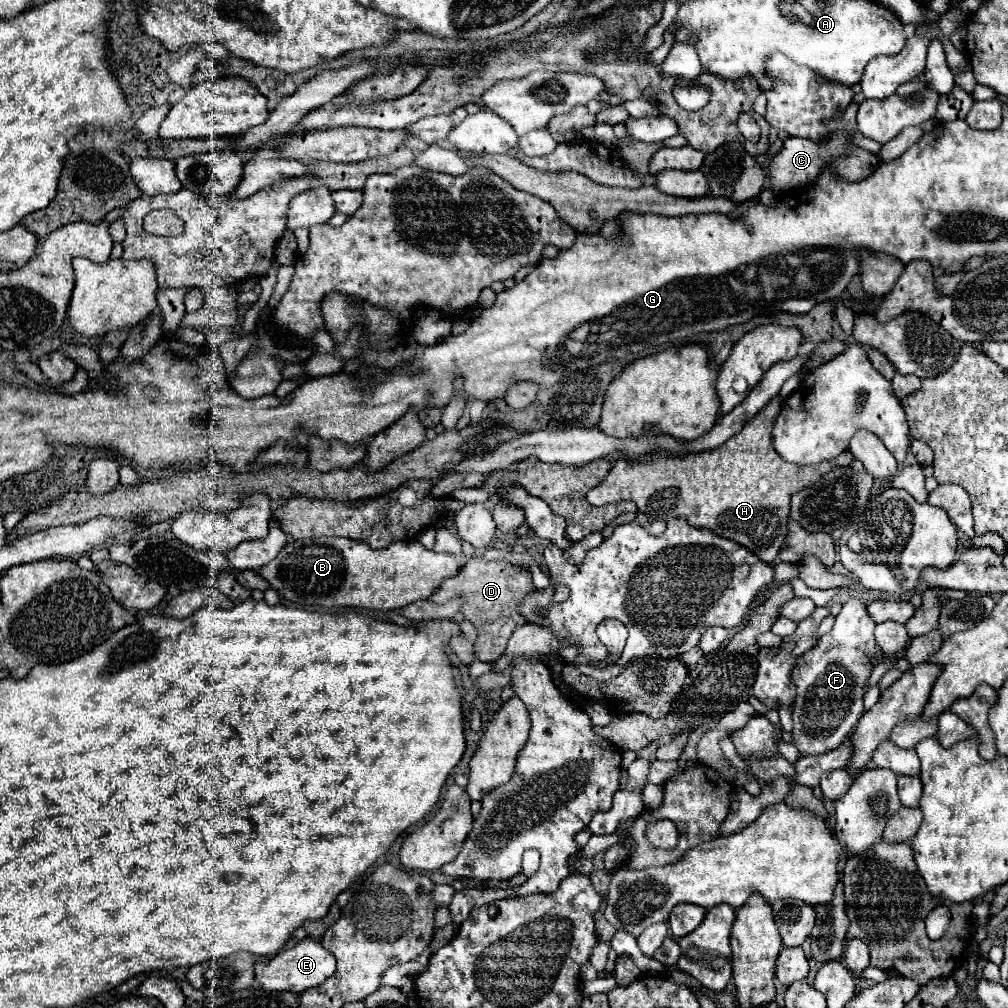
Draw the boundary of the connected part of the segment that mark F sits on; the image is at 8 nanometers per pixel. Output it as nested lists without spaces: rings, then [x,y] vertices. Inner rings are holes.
[[[852,596],[836,616],[834,628],[798,660],[798,668],[792,676],[792,682],[798,688],[792,706],[792,734],[802,756],[822,754],[840,746],[858,724],[864,712],[862,688],[872,674],[872,664],[882,658],[874,640],[874,626],[872,618],[868,618],[866,604]]]

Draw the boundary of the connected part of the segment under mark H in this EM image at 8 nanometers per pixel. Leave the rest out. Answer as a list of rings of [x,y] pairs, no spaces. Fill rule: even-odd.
[[[776,396],[758,416],[754,416],[738,436],[732,436],[724,446],[700,452],[700,454],[688,454],[688,456],[648,456],[646,460],[630,460],[620,458],[612,462],[612,468],[604,482],[594,486],[586,498],[594,506],[604,506],[620,500],[634,500],[638,504],[638,510],[644,512],[650,520],[664,520],[668,522],[674,516],[688,518],[692,526],[708,528],[716,532],[718,536],[730,538],[740,542],[742,546],[748,546],[754,554],[758,554],[764,562],[774,562],[782,542],[788,532],[788,512],[790,512],[790,496],[792,492],[798,492],[806,488],[808,484],[820,480],[822,474],[836,466],[848,466],[852,462],[852,454],[844,450],[844,454],[836,456],[832,462],[820,462],[820,466],[796,466],[790,462],[784,462],[780,454],[776,454],[772,446],[772,426],[776,422],[776,416],[782,410],[782,400]]]

